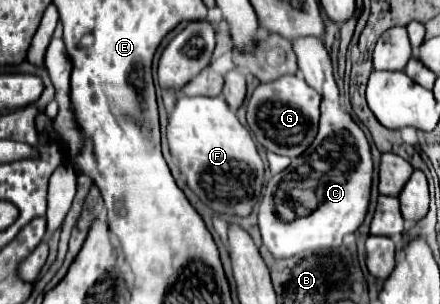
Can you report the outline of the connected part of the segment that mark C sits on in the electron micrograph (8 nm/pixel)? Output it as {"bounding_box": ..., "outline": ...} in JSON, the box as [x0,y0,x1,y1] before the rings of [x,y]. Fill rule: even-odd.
{"bounding_box":[258,37,372,259],"outline":[[[316,37],[292,39],[292,49],[306,83],[322,95],[322,115],[320,131],[308,151],[292,159],[290,167],[274,175],[262,191],[258,207],[260,235],[262,243],[274,259],[296,256],[304,259],[340,247],[344,235],[354,233],[362,225],[368,211],[372,187],[370,145],[362,129],[338,103],[338,85],[334,81],[332,63],[322,41]],[[284,193],[288,195],[288,199],[284,199]]]}

